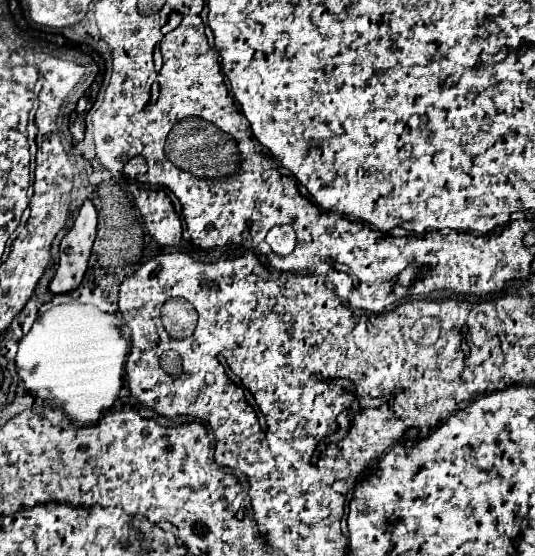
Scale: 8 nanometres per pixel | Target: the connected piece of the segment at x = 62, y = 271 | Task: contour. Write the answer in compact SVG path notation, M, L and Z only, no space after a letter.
M86 200L72 230L60 242L60 266L50 282L50 290L54 294L66 294L80 286L88 270L88 260L96 238L96 224L96 208L90 200Z

